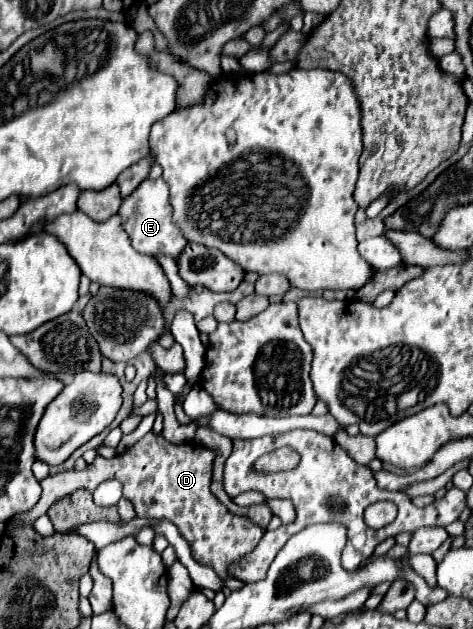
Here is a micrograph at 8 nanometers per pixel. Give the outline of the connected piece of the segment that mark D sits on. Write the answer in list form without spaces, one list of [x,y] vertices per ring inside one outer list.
[[[150,431],[144,439],[140,439],[136,445],[132,445],[128,451],[124,451],[120,457],[114,457],[112,461],[96,457],[96,461],[88,465],[84,471],[72,469],[42,479],[40,481],[42,497],[36,503],[36,509],[32,509],[32,513],[18,513],[16,521],[22,521],[24,525],[32,525],[32,517],[44,515],[52,507],[52,503],[74,493],[76,489],[94,491],[102,481],[118,479],[124,487],[122,495],[128,501],[132,501],[132,505],[136,501],[138,517],[172,521],[178,527],[180,535],[188,541],[192,549],[192,557],[198,563],[212,567],[226,581],[228,565],[248,555],[258,545],[264,531],[260,531],[248,519],[228,513],[228,509],[212,495],[210,485],[214,457],[216,457],[214,451],[198,443],[175,445],[166,441],[162,435],[154,435]]]

